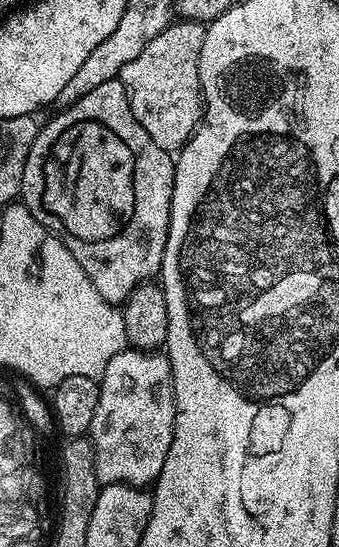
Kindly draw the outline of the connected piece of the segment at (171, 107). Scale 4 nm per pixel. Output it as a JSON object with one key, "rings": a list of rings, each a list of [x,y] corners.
{"rings":[[[192,21],[170,23],[167,29],[163,29],[163,33],[159,33],[159,37],[155,37],[155,41],[147,44],[143,53],[139,53],[139,57],[135,57],[135,61],[127,61],[127,65],[123,65],[119,76],[129,98],[131,113],[135,113],[135,121],[139,121],[143,129],[147,129],[151,141],[155,141],[159,149],[170,153],[180,152],[196,131],[198,123],[203,119],[203,96],[199,81],[199,49],[203,49],[205,28],[206,24]]]}

